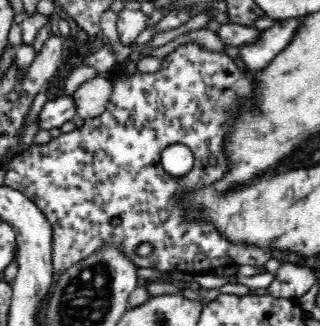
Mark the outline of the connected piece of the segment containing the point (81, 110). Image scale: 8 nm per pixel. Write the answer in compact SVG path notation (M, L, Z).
M98 74L82 84L72 97L77 105L77 121L101 116L110 103L113 83Z

